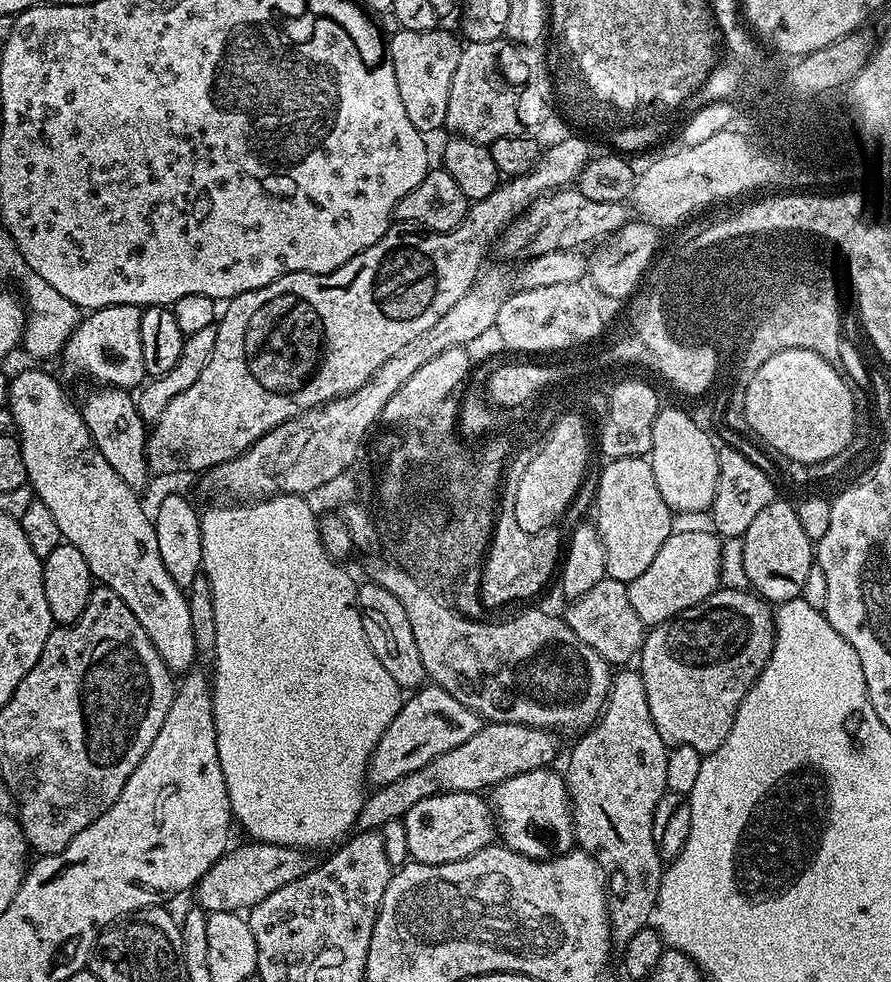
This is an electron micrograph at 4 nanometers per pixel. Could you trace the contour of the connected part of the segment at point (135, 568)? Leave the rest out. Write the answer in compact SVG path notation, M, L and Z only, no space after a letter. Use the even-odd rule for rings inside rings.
M32 366L36 368L28 368L25 372L20 372L17 376L13 375L10 380L10 394L8 395L8 408L12 412L12 422L15 431L18 433L20 441L20 449L22 450L22 462L26 466L26 474L28 475L28 484L30 485L35 499L41 500L44 508L56 520L58 530L61 537L67 543L72 544L82 554L82 558L86 558L86 566L90 566L93 577L103 587L114 590L114 594L118 594L118 598L122 598L122 602L126 602L126 606L130 606L130 614L134 614L134 618L138 618L138 622L142 622L142 630L146 630L146 634L150 638L150 642L154 642L154 650L158 650L158 654L162 658L162 662L168 667L168 671L173 674L183 674L197 663L198 653L194 646L194 622L190 622L190 606L185 589L181 585L174 582L174 578L170 578L170 574L166 570L166 565L162 563L162 554L158 554L158 534L156 533L156 525L153 517L144 513L144 508L140 505L137 489L126 486L126 482L122 482L122 478L118 478L114 466L110 466L110 462L106 462L106 458L102 458L102 450L98 450L98 446L94 446L94 438L90 434L90 430L84 421L83 411L74 401L68 397L68 392L51 376L48 372L43 372L43 367Z

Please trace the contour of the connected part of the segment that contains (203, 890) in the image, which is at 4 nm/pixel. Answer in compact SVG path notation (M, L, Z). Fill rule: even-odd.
M247 842L241 848L233 847L225 852L206 874L196 883L194 895L195 903L205 912L240 912L251 910L262 898L270 898L274 890L282 890L290 882L305 876L312 871L314 861L303 848L291 848L281 844L261 844Z

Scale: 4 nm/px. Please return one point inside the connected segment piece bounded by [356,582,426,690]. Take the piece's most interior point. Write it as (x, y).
(388, 630)

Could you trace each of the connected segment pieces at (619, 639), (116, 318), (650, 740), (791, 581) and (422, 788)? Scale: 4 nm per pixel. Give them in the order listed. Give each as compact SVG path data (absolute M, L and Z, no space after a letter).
M606 578L567 606L562 618L570 630L574 630L577 638L593 648L608 665L624 666L637 659L640 647L644 645L646 625L638 614L634 614L634 606L630 606L627 584Z
M119 304L89 311L66 342L62 361L72 372L89 372L100 386L136 390L145 383L142 362L142 308Z
M628 666L617 671L612 678L608 703L599 720L579 737L568 756L566 783L572 806L572 829L579 851L590 853L604 869L608 890L608 919L612 925L613 945L623 946L638 934L640 928L649 927L656 911L658 890L664 877L665 865L654 842L654 810L668 791L666 786L666 758L670 748L662 742L650 718L646 700L646 686L639 671Z
M783 498L770 502L750 522L750 530L742 537L742 566L746 570L751 591L779 606L788 600L799 600L809 571L814 564L814 542L798 522L796 504L787 504Z
M485 723L474 738L468 738L462 746L454 746L454 750L446 750L446 754L438 754L426 766L406 774L389 784L381 784L376 792L367 797L362 810L356 819L356 828L361 832L375 832L384 827L386 822L394 822L403 818L408 813L410 806L422 802L422 798L437 796L439 792L478 792L491 790L501 784L506 778L514 778L518 774L526 774L530 770L538 770L555 765L556 755L560 752L561 737L546 728L531 728L525 724L493 724Z

